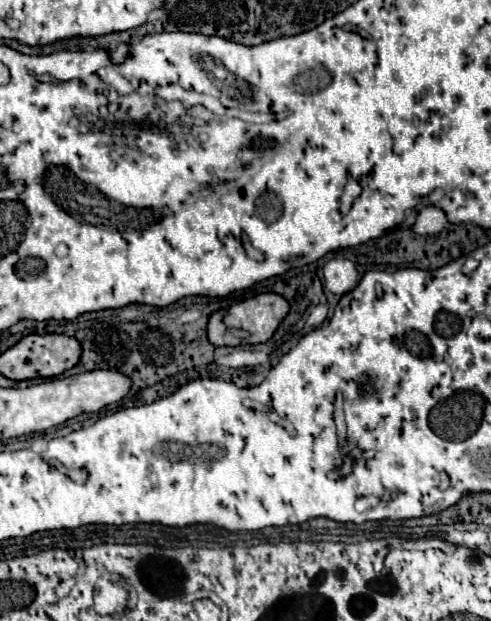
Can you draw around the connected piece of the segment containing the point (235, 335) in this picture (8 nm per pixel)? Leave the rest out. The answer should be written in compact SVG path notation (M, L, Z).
M260 293L256 297L234 303L230 309L218 309L208 319L208 341L212 345L230 345L230 347L264 343L274 335L274 331L286 317L288 309L290 309L288 301L276 293Z

